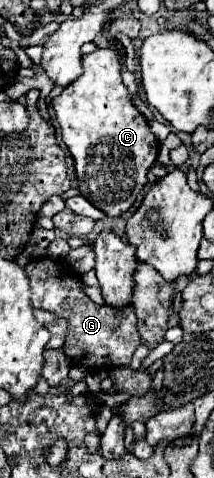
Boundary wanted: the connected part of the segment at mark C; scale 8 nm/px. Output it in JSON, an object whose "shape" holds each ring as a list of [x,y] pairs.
{"shape":[[[108,47],[96,49],[94,53],[84,55],[82,63],[84,63],[84,73],[76,81],[72,81],[68,87],[64,87],[64,91],[58,97],[52,99],[52,107],[56,111],[56,121],[60,123],[62,141],[66,143],[68,151],[74,157],[80,193],[100,211],[116,217],[132,207],[138,193],[148,183],[146,173],[158,159],[160,143],[150,131],[150,125],[146,123],[144,115],[140,115],[132,99],[128,97],[128,89],[122,85],[118,53]]]}

